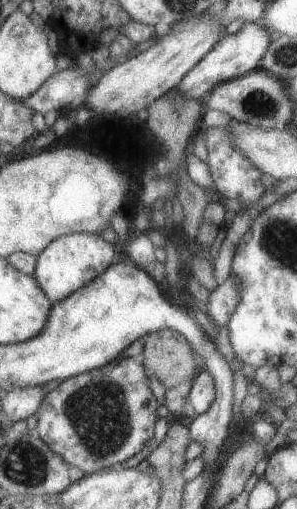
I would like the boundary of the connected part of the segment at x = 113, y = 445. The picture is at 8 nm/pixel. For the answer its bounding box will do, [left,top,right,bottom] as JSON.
[34,355,157,475]

